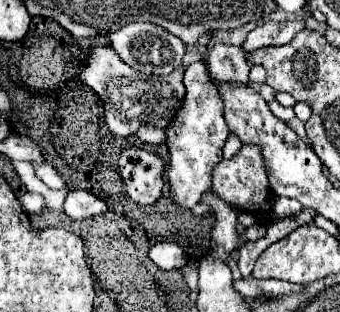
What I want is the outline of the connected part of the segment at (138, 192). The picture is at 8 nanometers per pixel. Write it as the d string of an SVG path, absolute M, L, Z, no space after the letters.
M128 148L120 154L118 166L124 188L136 204L150 206L162 196L166 166L158 154L142 148Z

